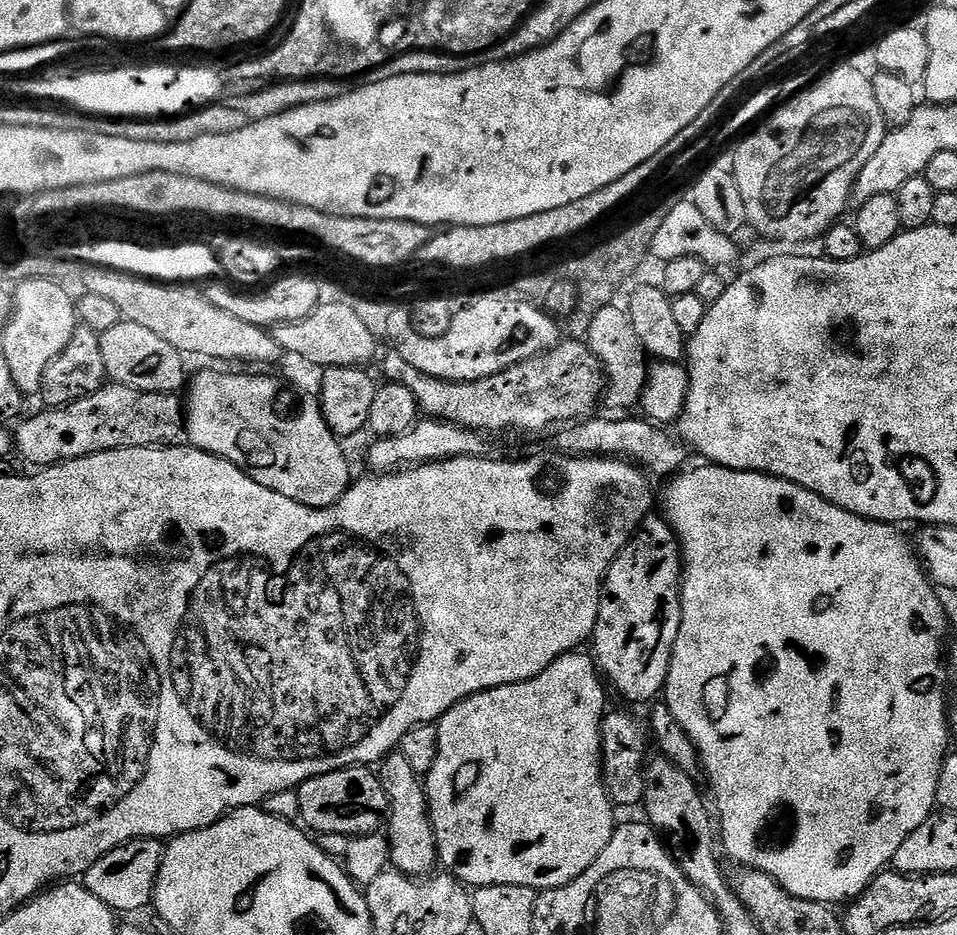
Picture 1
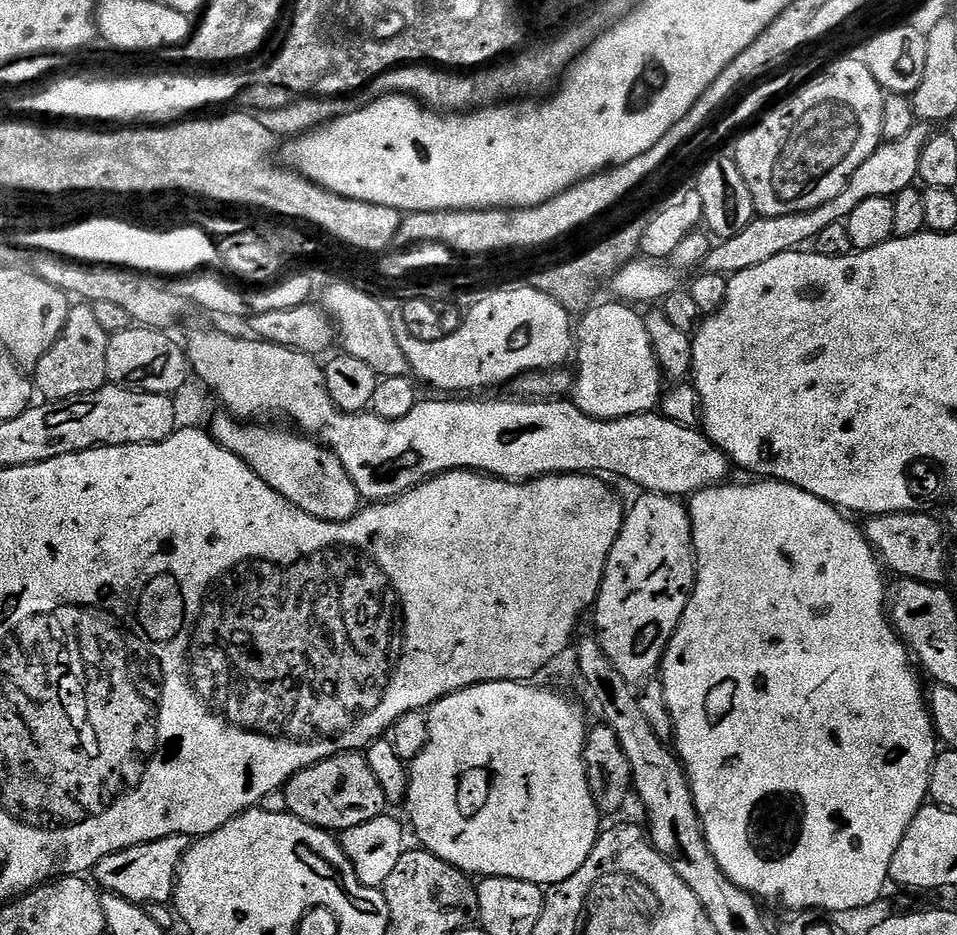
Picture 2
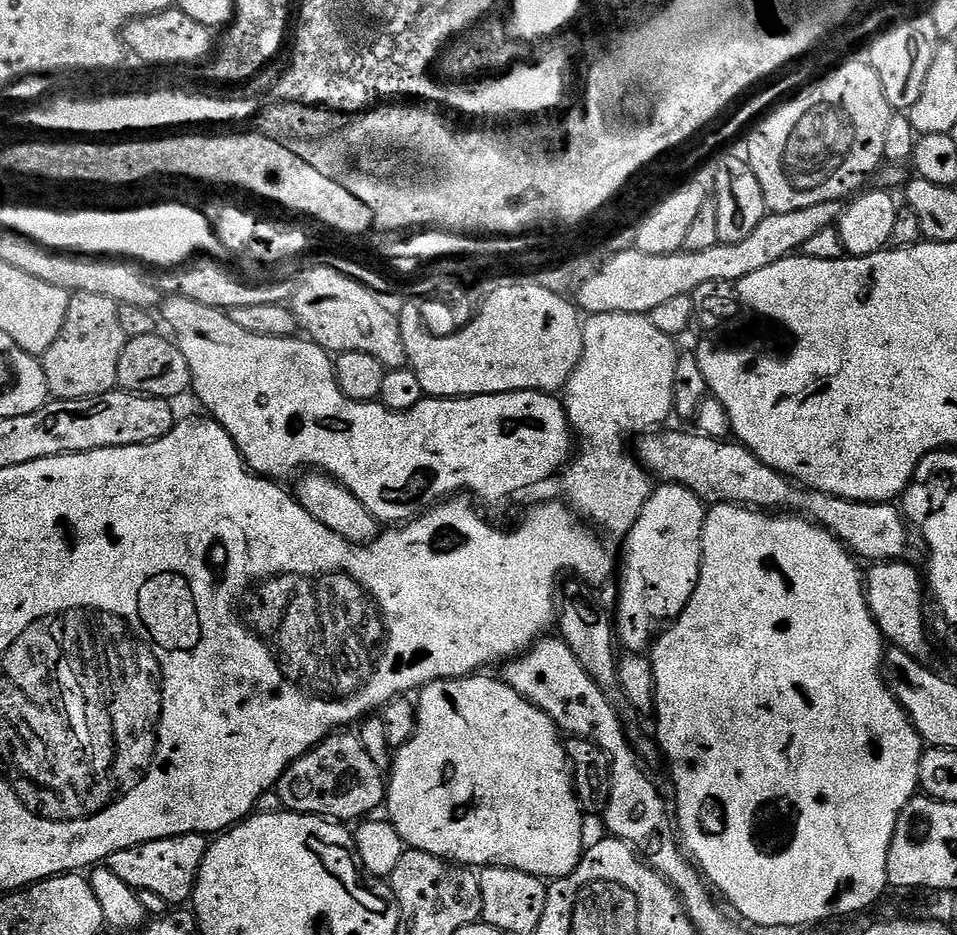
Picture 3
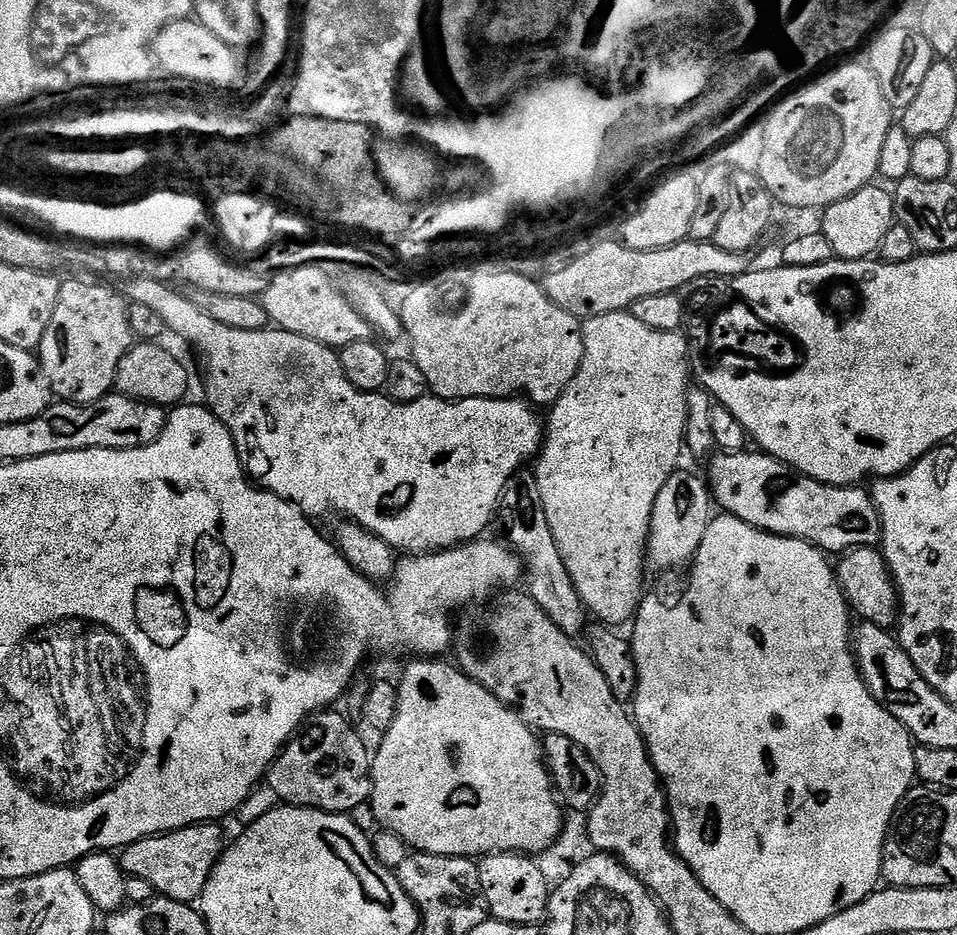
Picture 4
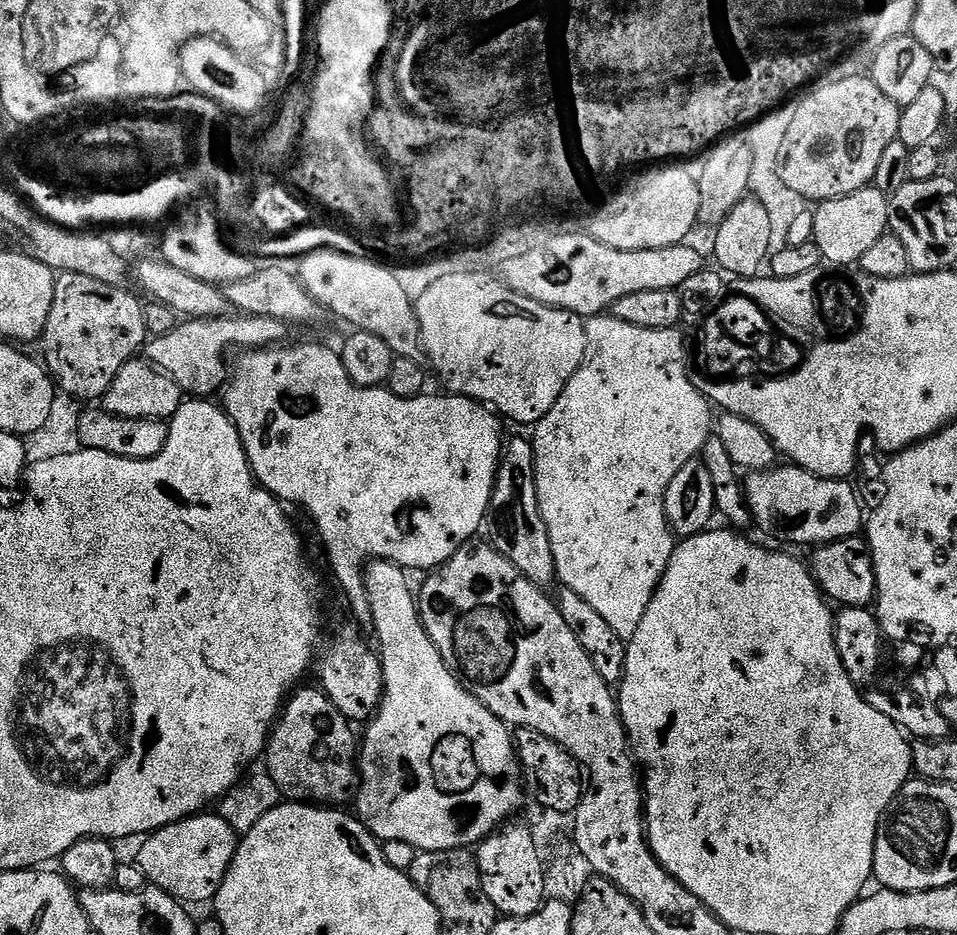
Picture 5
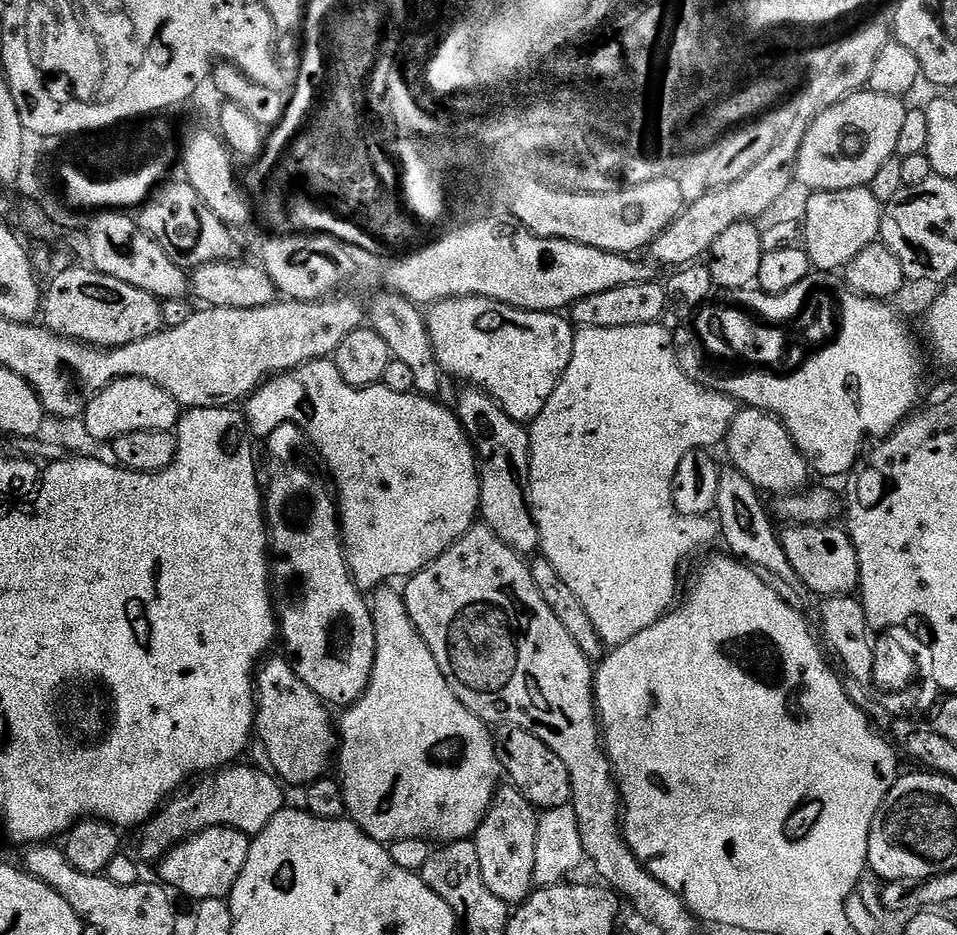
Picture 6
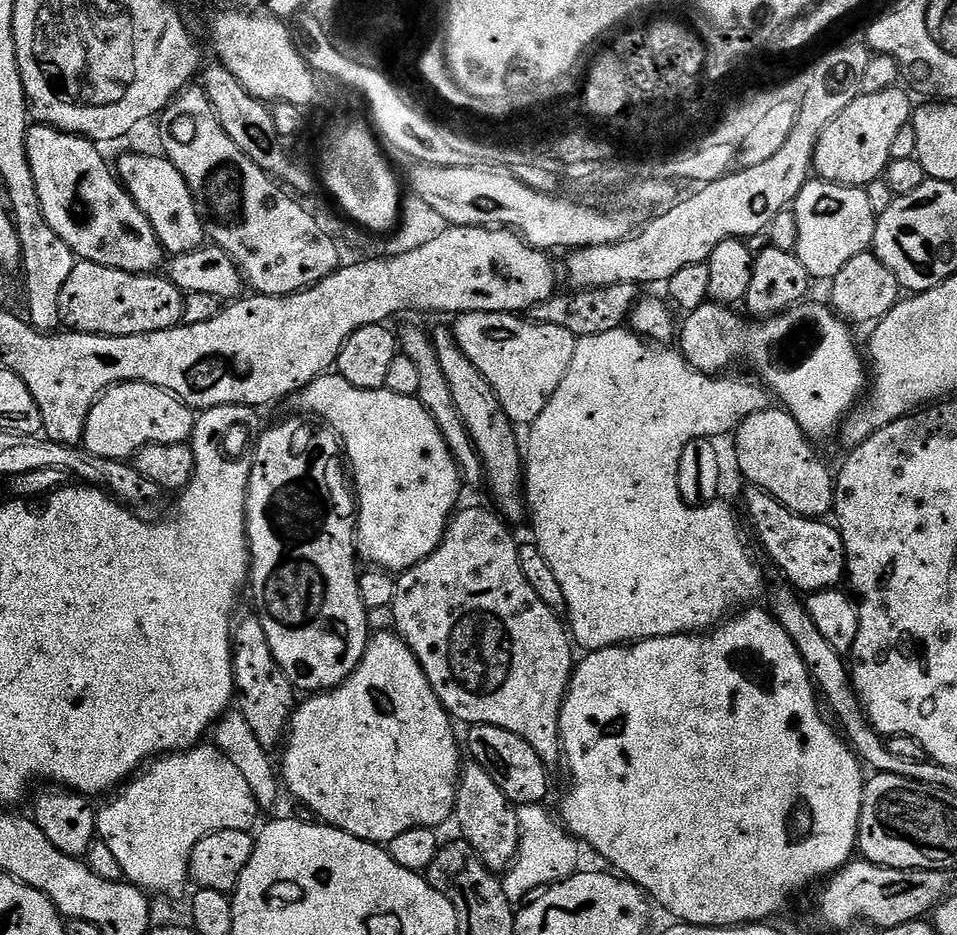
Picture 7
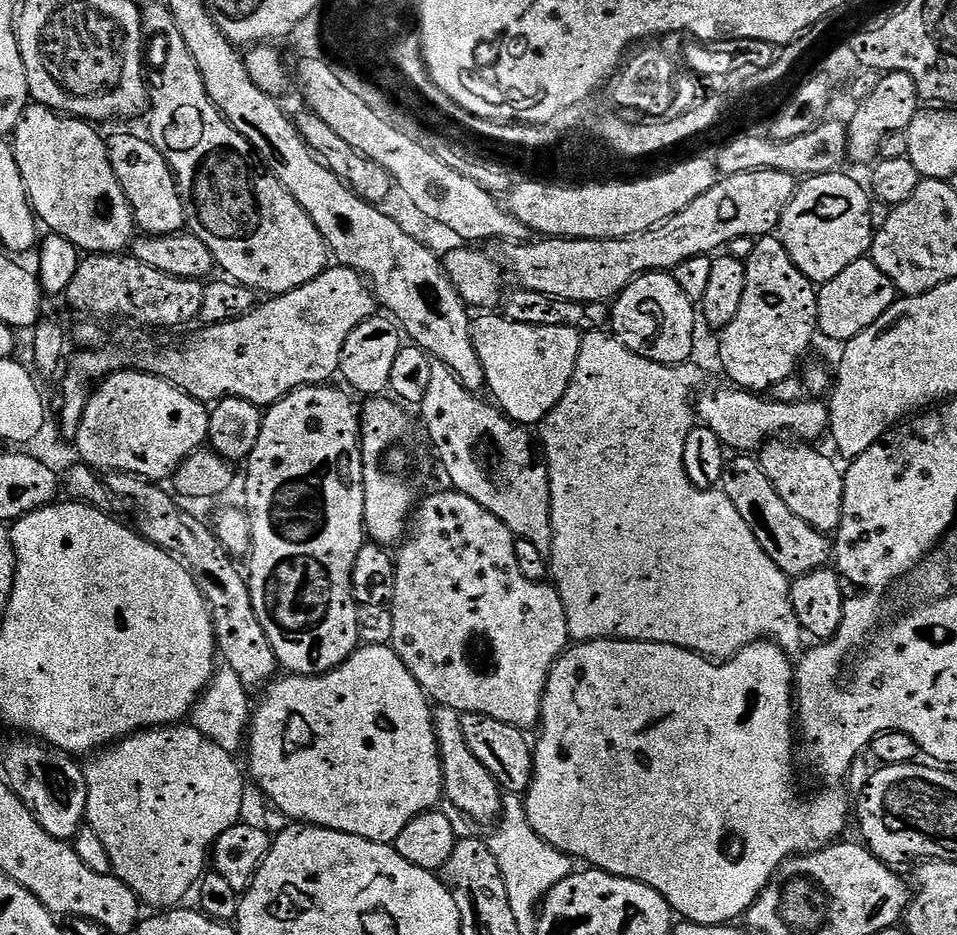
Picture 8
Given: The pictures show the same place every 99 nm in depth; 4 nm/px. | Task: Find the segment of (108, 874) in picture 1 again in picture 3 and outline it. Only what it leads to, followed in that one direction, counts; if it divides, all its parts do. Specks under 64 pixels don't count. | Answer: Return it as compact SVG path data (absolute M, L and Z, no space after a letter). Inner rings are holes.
M191 832L185 836L171 836L126 850L118 850L108 856L106 867L115 877L122 878L126 886L136 889L137 892L150 890L154 894L159 894L161 898L166 898L170 906L184 906L191 901L196 875L202 866L202 858L208 846L209 841L199 832Z

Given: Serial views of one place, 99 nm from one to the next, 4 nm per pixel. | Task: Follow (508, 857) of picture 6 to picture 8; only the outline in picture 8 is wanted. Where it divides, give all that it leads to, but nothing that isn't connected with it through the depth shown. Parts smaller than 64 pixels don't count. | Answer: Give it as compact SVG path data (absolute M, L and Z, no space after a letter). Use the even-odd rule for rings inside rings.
M437 707L432 713L432 725L436 728L436 741L440 747L440 761L444 775L443 799L453 808L468 817L473 825L495 825L504 810L504 796L500 783L474 758L470 746L466 746L466 737L462 734L461 713L452 708Z

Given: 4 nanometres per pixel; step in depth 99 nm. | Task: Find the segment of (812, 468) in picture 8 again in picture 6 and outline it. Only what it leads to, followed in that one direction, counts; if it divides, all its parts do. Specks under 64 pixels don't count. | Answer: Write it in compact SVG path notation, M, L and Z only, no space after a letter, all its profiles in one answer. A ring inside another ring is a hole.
M744 406L737 411L726 437L727 444L728 456L732 459L729 460L731 467L746 474L746 478L750 478L750 482L754 482L754 486L761 493L799 493L805 487L803 484L807 482L808 476L810 477L808 461L797 450L784 421L773 416L771 412L763 412L761 408Z

